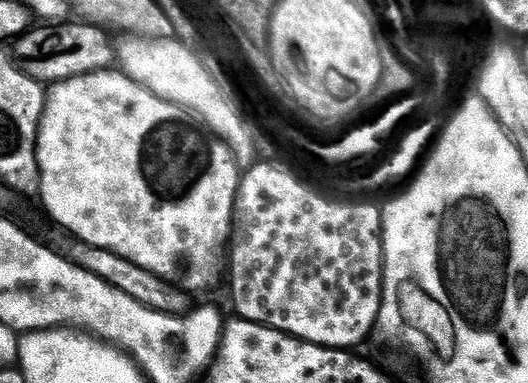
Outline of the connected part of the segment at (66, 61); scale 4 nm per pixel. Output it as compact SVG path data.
M67 23L58 27L34 26L21 37L23 60L21 63L24 65L25 72L39 84L53 86L77 76L105 72L113 65L110 64L113 60L115 63L116 44L114 48L113 42L110 41L111 33L107 29L99 28L97 24L77 23Z

